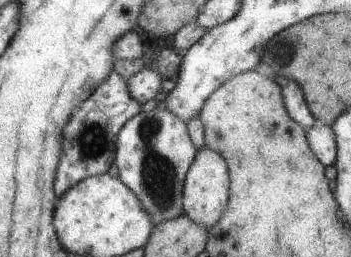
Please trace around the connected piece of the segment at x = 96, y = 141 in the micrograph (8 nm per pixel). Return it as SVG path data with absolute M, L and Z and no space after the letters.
M110 71L110 75L90 93L90 97L74 109L66 127L64 127L64 141L62 141L62 157L56 171L54 193L62 197L70 187L80 183L86 177L108 173L114 163L116 136L124 124L140 112L140 103L130 95L127 80Z

